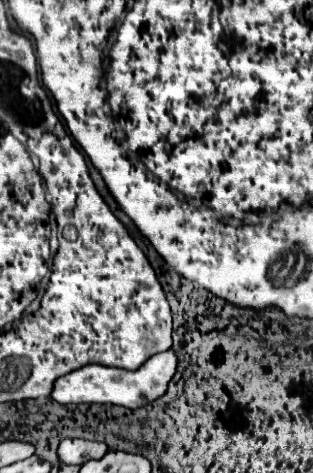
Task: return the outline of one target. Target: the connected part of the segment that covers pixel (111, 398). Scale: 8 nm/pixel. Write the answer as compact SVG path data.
M172 348L154 354L136 372L124 372L122 368L120 370L100 368L98 364L90 364L88 368L80 368L80 372L70 372L68 376L60 376L52 386L50 398L58 404L114 404L114 406L136 410L154 402L166 392L168 382L176 372L176 366L178 366L178 358Z

